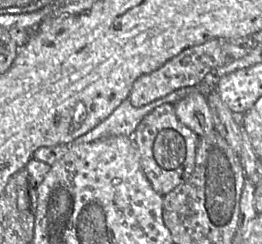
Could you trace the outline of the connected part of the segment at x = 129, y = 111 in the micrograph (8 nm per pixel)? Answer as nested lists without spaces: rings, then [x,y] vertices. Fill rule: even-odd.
[[[202,82],[192,87],[185,87],[173,91],[167,96],[157,99],[142,107],[134,107],[128,99],[124,100],[112,114],[86,134],[75,139],[72,143],[96,141],[112,135],[131,136],[142,119],[155,108],[163,104],[175,104],[192,92],[200,92],[206,97],[214,86],[204,86]]]

